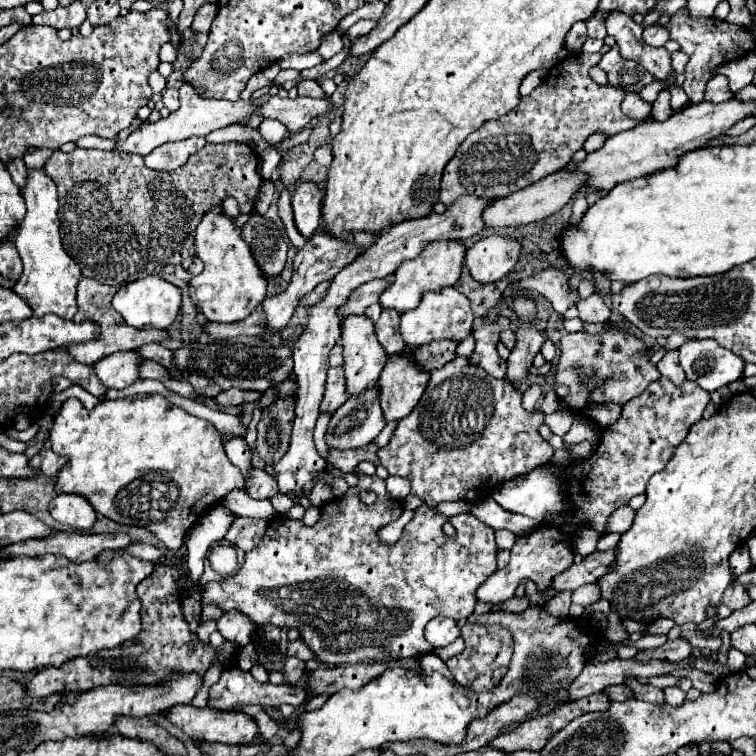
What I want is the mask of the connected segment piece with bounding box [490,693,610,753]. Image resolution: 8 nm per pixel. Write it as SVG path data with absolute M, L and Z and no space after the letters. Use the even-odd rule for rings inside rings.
M606 693L590 695L584 699L576 699L572 703L566 703L552 711L550 715L530 719L522 723L518 729L512 733L498 735L490 745L502 751L518 751L518 749L528 749L528 751L542 751L542 747L548 743L550 735L556 735L562 727L566 727L572 719L584 715L584 713L594 713L594 711L608 711L610 709L610 697Z

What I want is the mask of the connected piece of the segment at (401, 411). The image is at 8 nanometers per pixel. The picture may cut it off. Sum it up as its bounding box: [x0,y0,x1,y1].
[378,351,430,421]

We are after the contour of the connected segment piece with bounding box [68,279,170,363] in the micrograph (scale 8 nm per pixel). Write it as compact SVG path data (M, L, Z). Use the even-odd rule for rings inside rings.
M84 279L80 285L78 285L78 313L74 317L74 321L82 321L82 319L92 319L100 325L100 337L96 341L90 341L90 343L80 343L80 345L70 345L68 351L70 355L80 361L80 363L96 363L98 359L102 357L108 357L116 351L130 351L130 349L138 349L146 343L162 343L164 339L168 339L168 331L154 331L154 329L134 329L130 327L112 307L112 297L118 289L114 287L108 287L108 285L102 285L98 283L96 279Z

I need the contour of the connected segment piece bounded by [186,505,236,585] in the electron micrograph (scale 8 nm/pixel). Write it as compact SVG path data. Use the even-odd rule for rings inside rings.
M214 505L192 529L186 537L186 567L190 579L200 585L200 577L204 573L204 557L214 541L224 539L226 531L234 523L236 515L226 505Z

